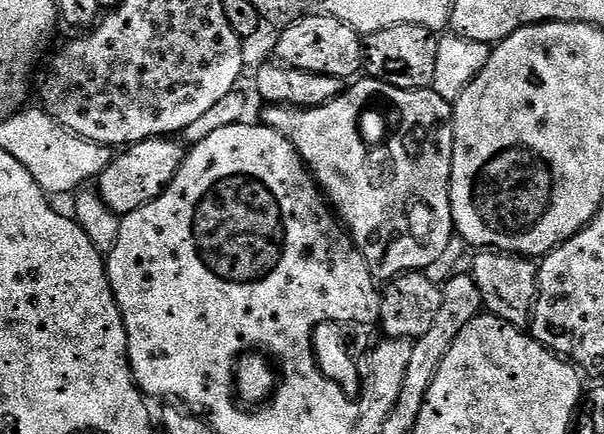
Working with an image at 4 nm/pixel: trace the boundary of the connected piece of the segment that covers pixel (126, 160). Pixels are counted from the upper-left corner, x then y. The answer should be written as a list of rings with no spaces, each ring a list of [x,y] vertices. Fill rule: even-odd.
[[[163,136],[125,147],[124,152],[115,156],[96,179],[96,193],[104,200],[106,207],[113,214],[121,216],[136,212],[144,208],[144,204],[156,200],[168,188],[168,184],[172,184],[182,161],[186,159],[187,151],[179,142],[173,137]]]

